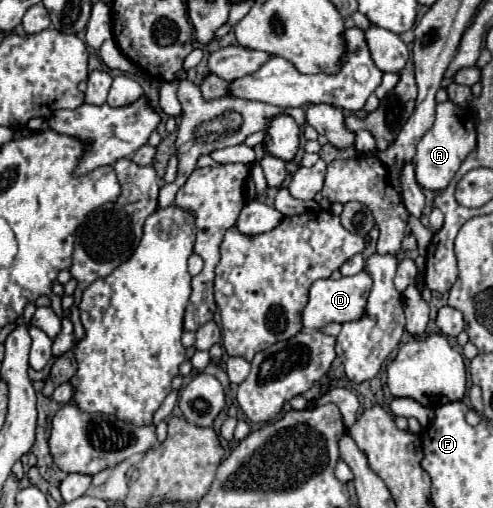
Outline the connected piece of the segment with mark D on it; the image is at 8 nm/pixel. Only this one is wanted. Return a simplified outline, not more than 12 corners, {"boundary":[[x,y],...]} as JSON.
{"boundary":[[365,272],[315,280],[301,312],[305,330],[365,312]]}

